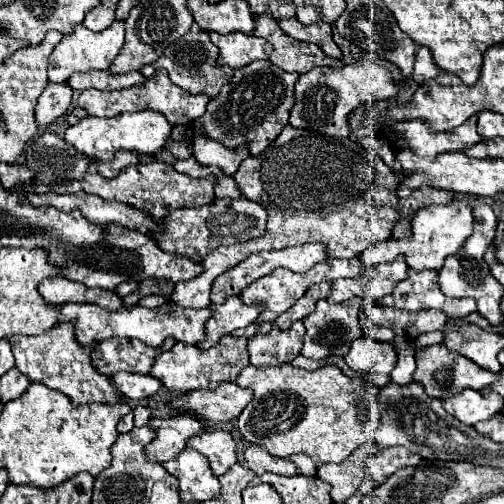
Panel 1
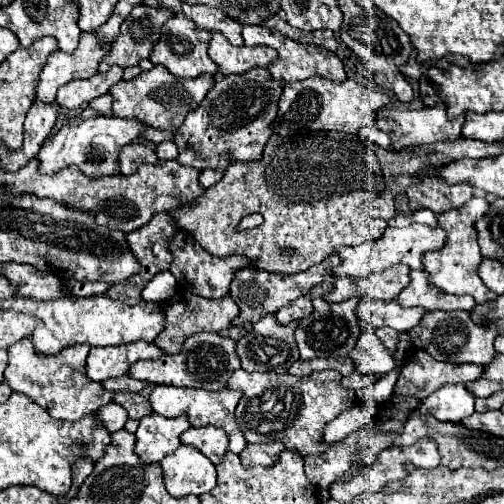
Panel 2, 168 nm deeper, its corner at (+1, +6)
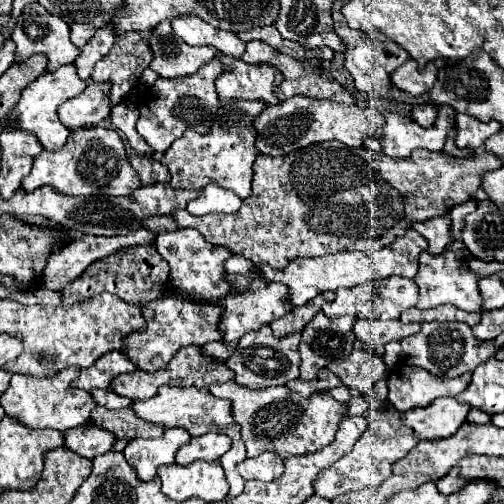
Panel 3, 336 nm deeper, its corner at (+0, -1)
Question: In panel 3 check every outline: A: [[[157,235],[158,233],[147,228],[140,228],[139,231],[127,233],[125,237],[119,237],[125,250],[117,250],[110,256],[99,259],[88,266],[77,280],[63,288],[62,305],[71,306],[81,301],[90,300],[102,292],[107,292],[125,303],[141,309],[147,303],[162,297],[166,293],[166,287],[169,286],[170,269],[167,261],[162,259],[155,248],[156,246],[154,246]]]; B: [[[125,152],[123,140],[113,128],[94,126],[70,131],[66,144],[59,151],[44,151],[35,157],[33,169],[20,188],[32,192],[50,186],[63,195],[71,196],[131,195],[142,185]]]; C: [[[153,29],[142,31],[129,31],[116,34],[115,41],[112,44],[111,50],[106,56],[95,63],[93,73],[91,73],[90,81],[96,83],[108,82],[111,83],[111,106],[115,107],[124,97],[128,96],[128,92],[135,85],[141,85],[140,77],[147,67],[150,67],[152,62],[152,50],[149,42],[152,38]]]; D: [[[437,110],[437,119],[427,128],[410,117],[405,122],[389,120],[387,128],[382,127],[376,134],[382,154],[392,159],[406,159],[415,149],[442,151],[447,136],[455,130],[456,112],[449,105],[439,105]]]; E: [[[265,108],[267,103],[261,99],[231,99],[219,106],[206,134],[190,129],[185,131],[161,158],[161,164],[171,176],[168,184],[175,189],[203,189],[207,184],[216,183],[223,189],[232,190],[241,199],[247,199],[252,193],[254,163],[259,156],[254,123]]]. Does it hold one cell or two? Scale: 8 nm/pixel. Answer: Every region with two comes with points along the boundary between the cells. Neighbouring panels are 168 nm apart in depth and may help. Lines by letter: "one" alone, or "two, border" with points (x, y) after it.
A: two, border (153, 243), (132, 244), (125, 249)
B: one
C: one
D: one
E: one

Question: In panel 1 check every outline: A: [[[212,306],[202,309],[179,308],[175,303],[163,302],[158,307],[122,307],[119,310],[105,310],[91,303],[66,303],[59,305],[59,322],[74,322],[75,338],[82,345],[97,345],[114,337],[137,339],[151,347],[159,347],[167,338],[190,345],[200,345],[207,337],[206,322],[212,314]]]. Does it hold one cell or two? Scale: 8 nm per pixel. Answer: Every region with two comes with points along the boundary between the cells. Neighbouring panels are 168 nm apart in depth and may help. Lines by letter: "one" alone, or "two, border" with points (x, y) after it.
A: one

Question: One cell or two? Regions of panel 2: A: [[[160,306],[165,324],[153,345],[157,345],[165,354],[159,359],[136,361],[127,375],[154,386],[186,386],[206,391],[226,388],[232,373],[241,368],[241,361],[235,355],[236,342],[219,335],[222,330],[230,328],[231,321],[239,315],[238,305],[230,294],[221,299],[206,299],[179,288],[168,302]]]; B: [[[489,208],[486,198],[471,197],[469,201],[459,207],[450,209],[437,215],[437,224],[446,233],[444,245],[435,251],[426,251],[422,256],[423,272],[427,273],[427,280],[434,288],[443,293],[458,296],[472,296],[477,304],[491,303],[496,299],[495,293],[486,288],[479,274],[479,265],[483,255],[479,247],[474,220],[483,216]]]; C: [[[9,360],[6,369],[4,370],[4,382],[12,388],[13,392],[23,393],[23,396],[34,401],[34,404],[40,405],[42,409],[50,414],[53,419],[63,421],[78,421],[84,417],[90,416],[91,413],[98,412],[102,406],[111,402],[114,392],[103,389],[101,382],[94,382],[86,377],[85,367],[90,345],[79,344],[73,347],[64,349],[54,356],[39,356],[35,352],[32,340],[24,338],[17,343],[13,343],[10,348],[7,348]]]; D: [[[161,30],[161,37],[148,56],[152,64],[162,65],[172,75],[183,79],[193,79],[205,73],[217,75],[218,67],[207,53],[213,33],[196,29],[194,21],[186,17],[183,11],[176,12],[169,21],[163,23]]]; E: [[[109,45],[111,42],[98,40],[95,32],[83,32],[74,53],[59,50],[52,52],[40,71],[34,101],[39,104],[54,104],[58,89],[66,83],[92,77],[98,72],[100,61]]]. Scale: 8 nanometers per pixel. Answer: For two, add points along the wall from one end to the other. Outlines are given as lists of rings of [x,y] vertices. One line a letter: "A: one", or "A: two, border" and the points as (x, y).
A: two, border (218, 333), (212, 331), (194, 332), (183, 342), (179, 351), (165, 354)
B: one
C: one
D: one
E: one

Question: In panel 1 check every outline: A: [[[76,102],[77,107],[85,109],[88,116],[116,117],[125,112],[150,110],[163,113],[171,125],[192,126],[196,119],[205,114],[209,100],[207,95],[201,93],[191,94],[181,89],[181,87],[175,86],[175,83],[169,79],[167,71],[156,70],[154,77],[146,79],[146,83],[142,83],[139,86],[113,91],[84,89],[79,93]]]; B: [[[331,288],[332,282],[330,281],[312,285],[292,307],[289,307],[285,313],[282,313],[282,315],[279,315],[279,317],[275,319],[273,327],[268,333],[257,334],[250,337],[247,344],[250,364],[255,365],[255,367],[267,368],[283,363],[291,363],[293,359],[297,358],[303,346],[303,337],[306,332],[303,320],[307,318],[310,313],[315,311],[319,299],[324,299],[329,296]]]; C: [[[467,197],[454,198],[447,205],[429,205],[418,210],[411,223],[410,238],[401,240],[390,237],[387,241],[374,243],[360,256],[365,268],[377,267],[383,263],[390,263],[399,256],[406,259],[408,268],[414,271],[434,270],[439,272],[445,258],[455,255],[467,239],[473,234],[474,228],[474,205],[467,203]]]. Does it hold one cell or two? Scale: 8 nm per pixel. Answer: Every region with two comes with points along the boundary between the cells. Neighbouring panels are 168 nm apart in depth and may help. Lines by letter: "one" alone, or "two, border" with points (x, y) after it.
A: one
B: two, border (302, 320), (295, 320), (285, 330), (273, 324)
C: one

